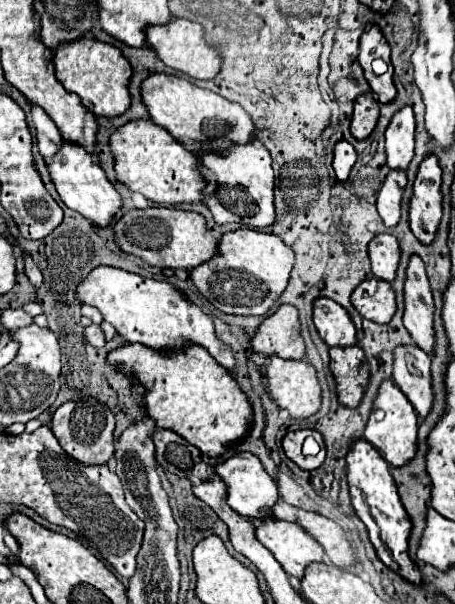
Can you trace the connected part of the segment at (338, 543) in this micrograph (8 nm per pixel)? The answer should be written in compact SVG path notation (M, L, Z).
M279 501L279 505L275 505L275 517L283 519L283 521L299 523L303 529L307 529L307 533L313 535L323 545L325 553L331 557L331 563L335 567L349 569L355 565L353 547L345 535L345 529L341 525L337 525L333 519L293 507L285 501Z

